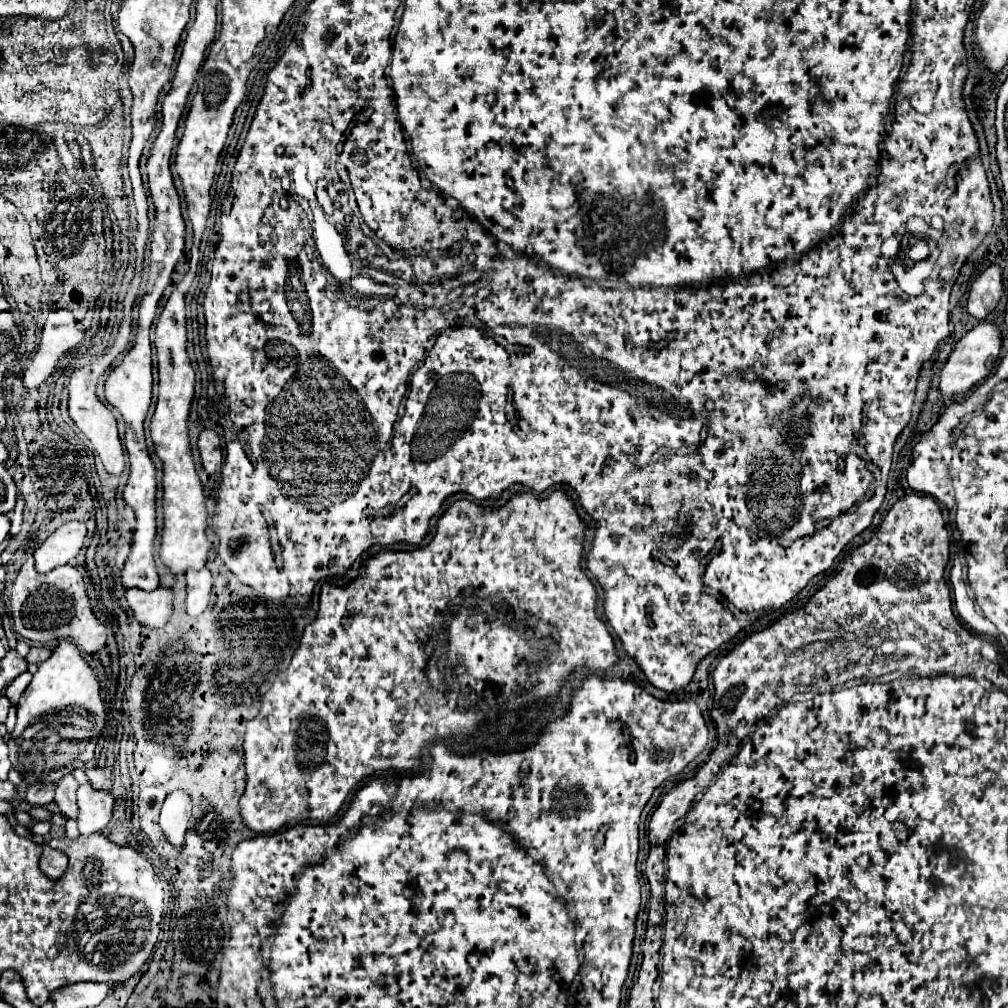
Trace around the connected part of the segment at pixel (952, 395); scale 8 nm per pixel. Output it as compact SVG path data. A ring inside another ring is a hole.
M977 323L953 349L953 353L949 355L947 363L941 369L941 377L939 377L939 391L943 395L943 399L957 399L967 395L979 381L983 381L985 377L991 375L995 361L999 359L999 351L1001 351L1001 331L993 325L993 323Z

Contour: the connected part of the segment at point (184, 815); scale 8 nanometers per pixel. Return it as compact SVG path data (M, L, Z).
M173 791L165 799L165 803L161 807L161 817L159 817L161 829L163 829L165 837L167 837L167 841L177 851L179 851L179 847L185 841L185 833L187 833L187 827L189 827L191 811L193 811L193 805L191 805L191 799L187 797L185 791Z

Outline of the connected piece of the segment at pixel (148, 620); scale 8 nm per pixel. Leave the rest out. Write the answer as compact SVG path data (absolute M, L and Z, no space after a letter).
M159 587L151 593L141 589L129 589L125 597L129 603L129 611L147 629L161 629L171 617L173 589Z

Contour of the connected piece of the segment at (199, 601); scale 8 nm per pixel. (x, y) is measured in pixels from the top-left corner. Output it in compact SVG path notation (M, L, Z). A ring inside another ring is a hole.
M199 569L199 571L187 571L187 595L185 595L185 611L189 617L197 617L207 609L209 603L209 593L213 585L213 577L209 569Z

